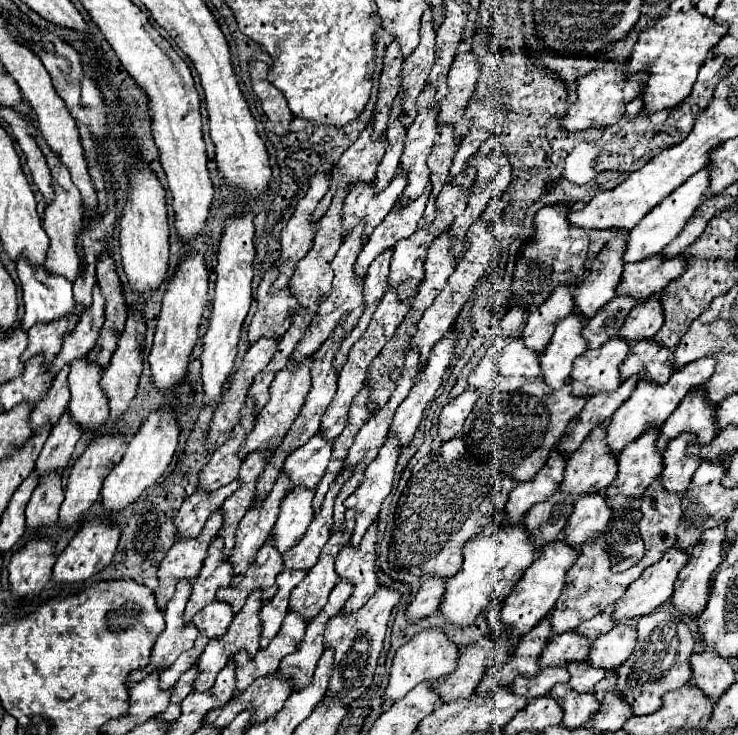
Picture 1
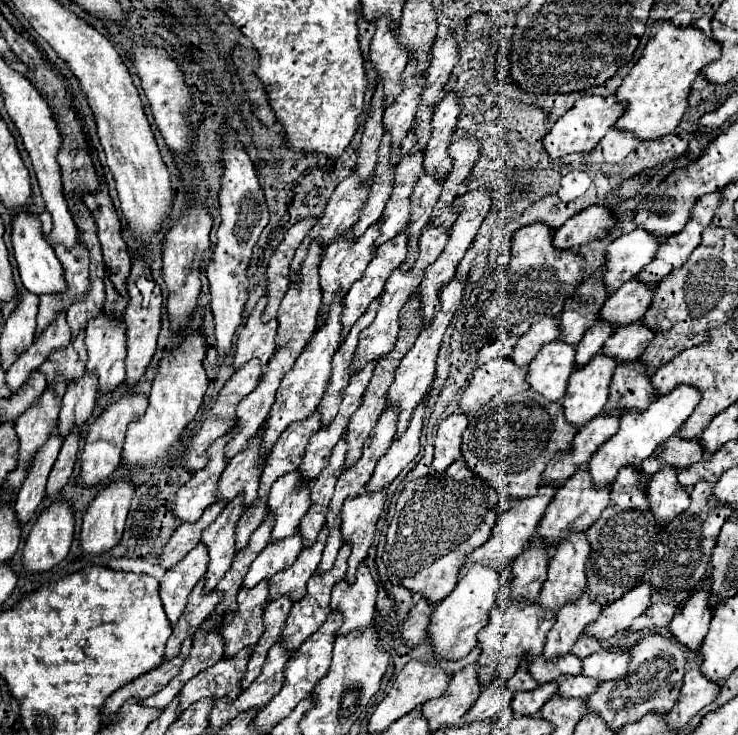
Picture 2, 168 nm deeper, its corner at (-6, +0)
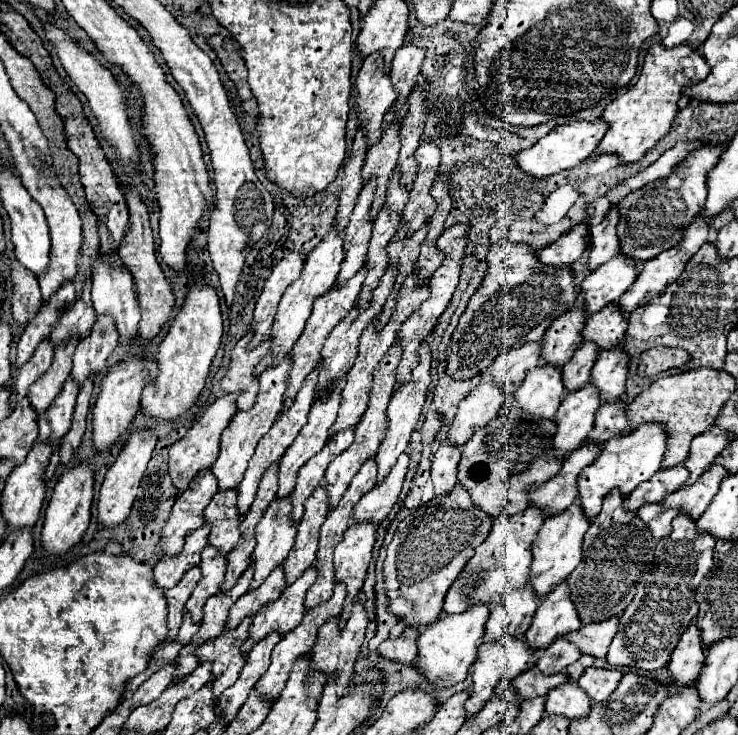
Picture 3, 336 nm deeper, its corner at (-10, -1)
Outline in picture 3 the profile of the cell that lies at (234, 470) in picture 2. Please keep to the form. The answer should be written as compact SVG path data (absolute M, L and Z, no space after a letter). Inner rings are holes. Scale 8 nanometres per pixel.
M219 491L203 511L205 525L211 529L209 545L215 545L215 549L219 549L223 555L227 555L239 541L241 517L235 503L237 491Z

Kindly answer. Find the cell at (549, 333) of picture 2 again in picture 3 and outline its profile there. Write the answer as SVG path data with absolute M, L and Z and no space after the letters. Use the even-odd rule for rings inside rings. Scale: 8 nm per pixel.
M525 343L519 349L511 349L495 359L495 363L489 367L489 373L493 377L493 383L503 387L507 395L511 395L521 383L523 377L539 365L541 353L539 343Z

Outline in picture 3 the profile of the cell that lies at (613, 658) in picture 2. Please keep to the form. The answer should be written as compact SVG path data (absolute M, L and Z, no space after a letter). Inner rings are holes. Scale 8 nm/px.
M589 667L577 683L579 683L579 687L583 687L583 691L587 693L587 697L593 703L603 703L617 689L619 681L621 681L621 673L615 669Z

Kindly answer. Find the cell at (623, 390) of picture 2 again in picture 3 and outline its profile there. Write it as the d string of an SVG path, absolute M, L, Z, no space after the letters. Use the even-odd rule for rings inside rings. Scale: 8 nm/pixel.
M603 403L595 415L595 425L587 435L587 443L605 443L611 437L617 437L627 431L627 415L625 403Z

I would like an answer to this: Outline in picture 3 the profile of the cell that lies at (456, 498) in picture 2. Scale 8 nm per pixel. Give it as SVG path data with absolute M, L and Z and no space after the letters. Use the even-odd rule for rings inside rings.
M453 487L447 497L423 503L407 521L401 521L397 533L387 547L385 559L385 593L389 597L389 613L407 627L425 627L439 619L443 597L451 581L459 575L471 551L481 545L491 529L491 519L471 503L467 489Z

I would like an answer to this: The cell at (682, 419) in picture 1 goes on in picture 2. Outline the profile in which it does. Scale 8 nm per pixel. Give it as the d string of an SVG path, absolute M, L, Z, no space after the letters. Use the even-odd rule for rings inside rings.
M681 430L667 440L667 444L659 444L655 450L655 456L649 456L641 464L641 472L645 476L653 476L657 470L663 466L673 466L673 468L685 468L697 460L703 458L703 446L699 438L683 440Z

